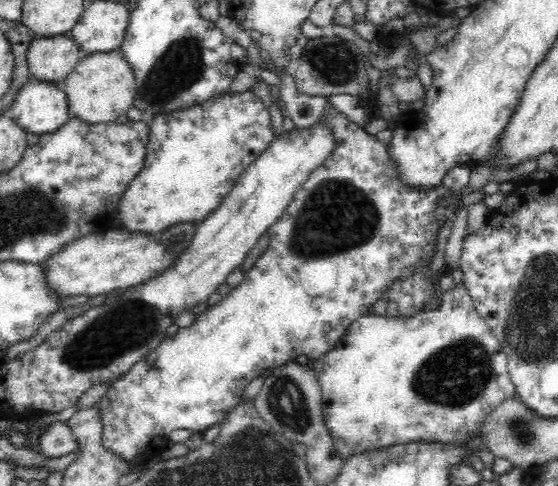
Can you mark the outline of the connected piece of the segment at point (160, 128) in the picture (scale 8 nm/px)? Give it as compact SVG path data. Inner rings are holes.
M219 92L211 99L188 108L176 108L165 114L156 114L148 120L148 144L145 168L137 174L119 199L117 217L129 231L159 235L175 223L198 224L209 217L233 190L241 174L271 145L276 138L269 108L253 92Z

